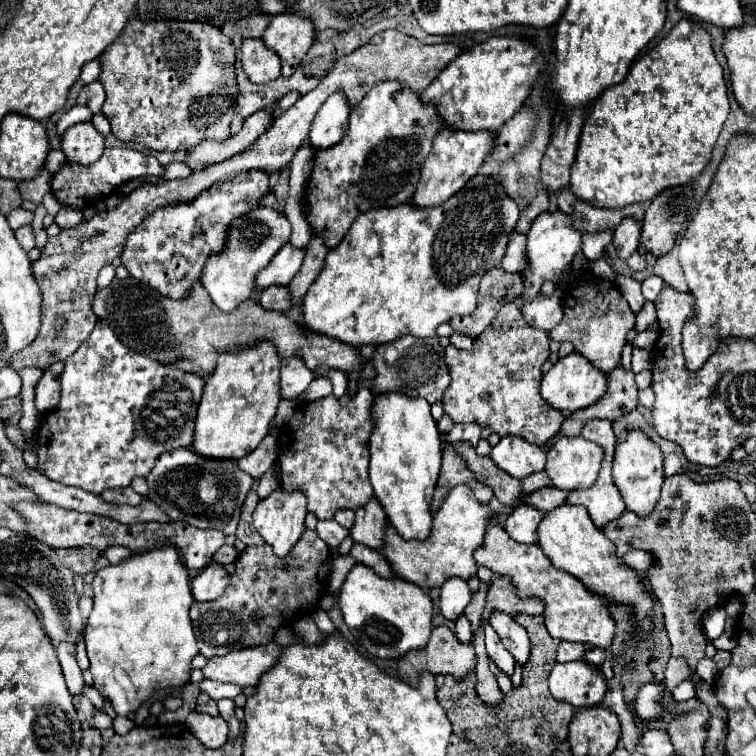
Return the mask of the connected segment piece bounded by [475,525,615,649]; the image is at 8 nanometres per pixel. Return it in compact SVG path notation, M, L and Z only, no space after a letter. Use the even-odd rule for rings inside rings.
M489 525L483 547L475 551L475 561L491 569L495 575L509 577L519 597L539 597L545 605L543 617L551 637L561 641L575 641L591 647L601 647L601 649L611 647L611 641L615 635L615 621L609 609L603 605L601 597L587 591L583 583L577 583L573 575L557 571L549 563L547 555L541 551L539 545L517 543L505 533L503 527Z

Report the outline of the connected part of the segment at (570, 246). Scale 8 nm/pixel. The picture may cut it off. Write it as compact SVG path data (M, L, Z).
M547 211L541 213L529 233L527 233L527 247L525 247L525 257L527 257L527 265L519 275L523 277L523 293L521 297L525 301L535 299L541 293L541 285L543 281L553 281L557 287L563 287L563 279L565 273L571 267L571 261L575 257L575 253L581 249L581 233L575 231L571 227L571 217L563 211Z

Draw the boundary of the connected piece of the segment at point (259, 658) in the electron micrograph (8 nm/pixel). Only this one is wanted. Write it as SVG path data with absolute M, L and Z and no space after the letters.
M275 641L259 647L233 649L223 657L209 659L203 673L207 679L213 681L237 683L243 687L257 685L261 675L267 673L279 661L281 651L283 649Z

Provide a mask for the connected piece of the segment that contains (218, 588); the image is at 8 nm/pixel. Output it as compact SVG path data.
M211 563L191 579L191 593L195 601L213 601L229 585L229 573L223 565Z

